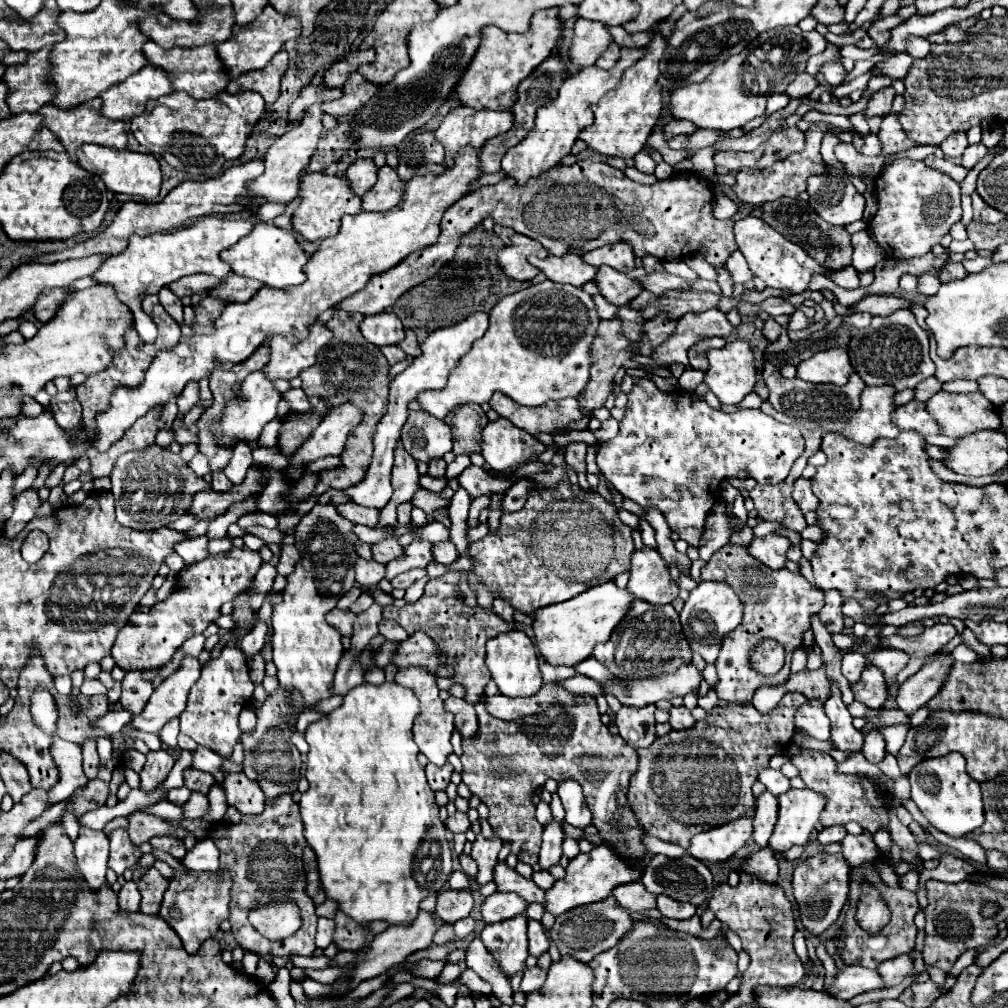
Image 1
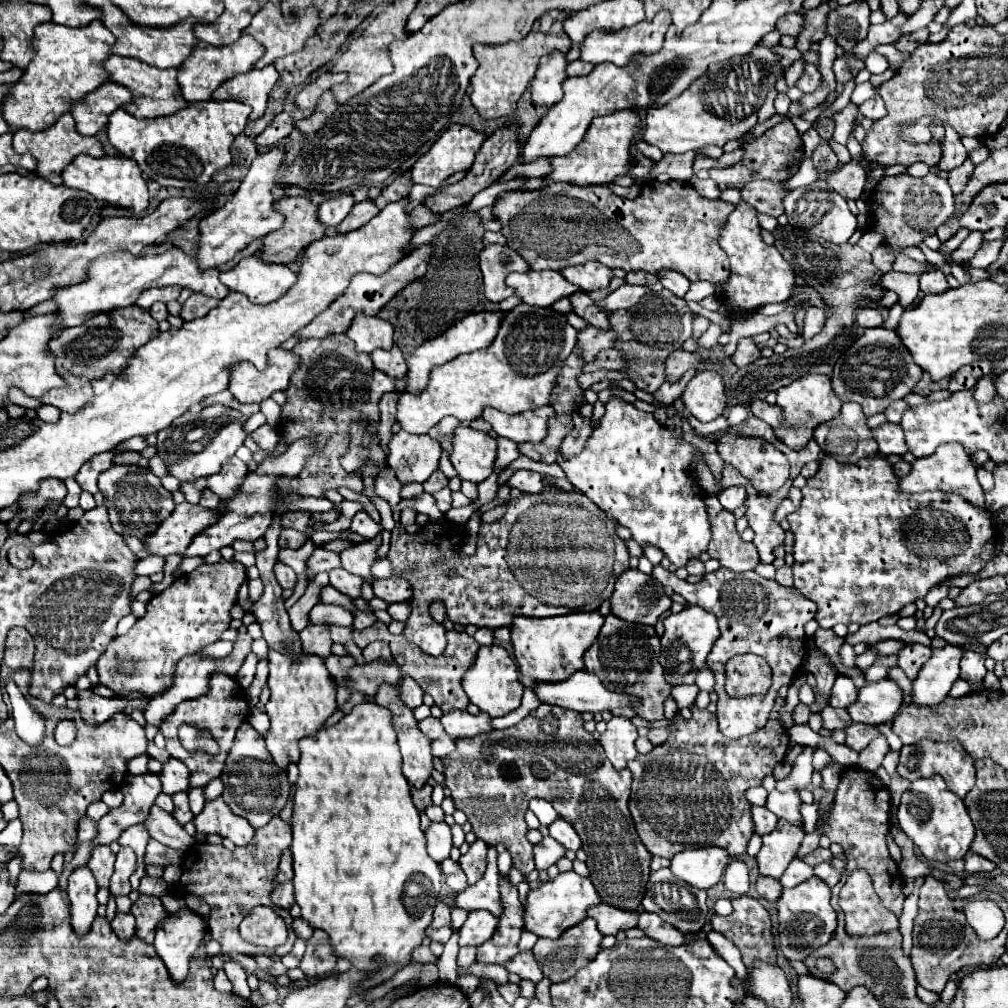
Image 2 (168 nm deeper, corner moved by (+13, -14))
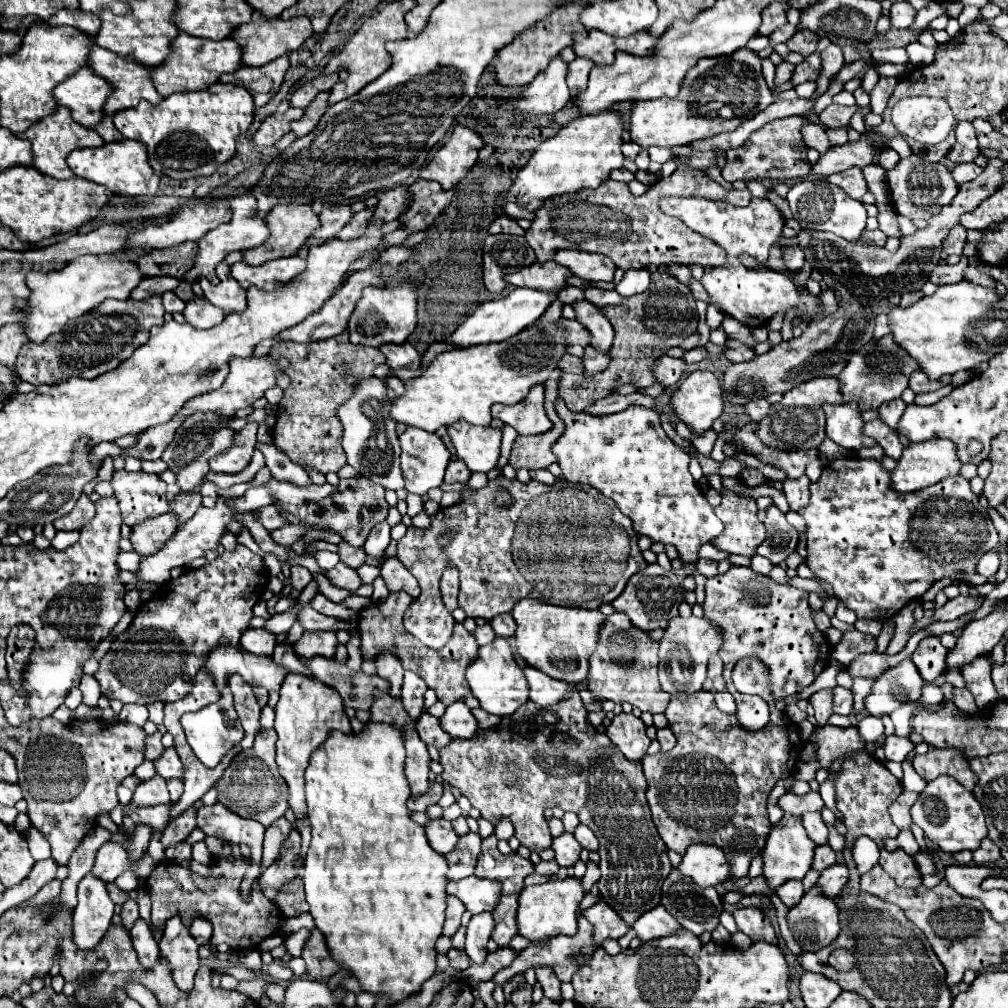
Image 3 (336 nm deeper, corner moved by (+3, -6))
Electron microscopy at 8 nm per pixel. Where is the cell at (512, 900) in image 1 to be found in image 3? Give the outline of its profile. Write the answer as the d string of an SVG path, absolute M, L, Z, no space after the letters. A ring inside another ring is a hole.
M481 912L471 918L467 926L467 942L465 942L465 952L467 956L475 962L481 964L487 956L487 942L493 932L493 914L491 912Z

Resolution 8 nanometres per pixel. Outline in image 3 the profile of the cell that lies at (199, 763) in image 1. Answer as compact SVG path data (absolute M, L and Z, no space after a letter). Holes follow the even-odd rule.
M167 748L161 758L155 760L155 770L157 774L161 774L165 780L171 780L171 778L179 778L181 780L181 774L183 774L183 762L181 758L177 758L177 750L175 748Z

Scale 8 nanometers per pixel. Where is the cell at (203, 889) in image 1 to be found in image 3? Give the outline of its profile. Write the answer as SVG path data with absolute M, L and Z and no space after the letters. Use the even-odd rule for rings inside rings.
M173 916L165 924L163 938L159 942L161 956L165 956L171 964L173 980L179 990L189 992L193 988L193 978L199 968L199 954L197 942L189 934L189 928L181 922L181 918Z

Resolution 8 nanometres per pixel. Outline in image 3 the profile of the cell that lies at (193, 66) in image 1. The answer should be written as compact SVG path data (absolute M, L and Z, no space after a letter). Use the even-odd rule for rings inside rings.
M93 46L91 48L91 54L89 54L89 66L93 68L95 74L99 74L101 78L109 80L113 86L115 86L115 92L107 98L105 102L105 112L107 114L115 114L119 110L125 110L125 108L133 108L139 104L139 100L149 100L151 104L157 104L163 100L163 96L157 92L157 88L153 86L153 78L151 78L151 72L153 68L151 66L145 66L141 62L137 62L135 58L129 58L129 56L119 56L119 54L113 54L109 50L103 50L99 46Z

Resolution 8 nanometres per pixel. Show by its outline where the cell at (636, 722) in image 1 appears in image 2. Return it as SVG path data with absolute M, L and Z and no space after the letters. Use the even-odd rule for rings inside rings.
M611 718L607 722L607 730L599 738L615 768L625 768L627 762L637 756L635 740L637 728L627 718Z

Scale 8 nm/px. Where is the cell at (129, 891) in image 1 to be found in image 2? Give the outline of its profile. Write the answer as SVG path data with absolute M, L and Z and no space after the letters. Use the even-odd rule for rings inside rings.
M117 912L115 920L111 922L111 928L123 942L129 942L135 936L135 918L131 914Z

